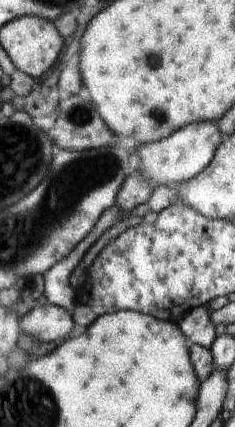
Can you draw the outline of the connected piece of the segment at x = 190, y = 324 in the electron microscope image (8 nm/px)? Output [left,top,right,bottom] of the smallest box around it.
[179,306,216,348]

